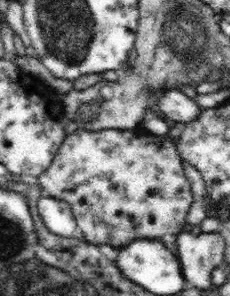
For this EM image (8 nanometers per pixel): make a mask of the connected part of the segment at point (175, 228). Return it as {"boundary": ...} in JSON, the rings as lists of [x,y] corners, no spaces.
{"boundary":[[[82,128],[76,129],[69,134],[58,149],[57,155],[52,159],[51,165],[43,172],[43,175],[38,178],[38,184],[41,188],[44,188],[48,192],[48,196],[63,200],[69,204],[72,209],[75,220],[77,221],[77,228],[81,230],[81,233],[85,236],[85,240],[88,240],[90,244],[110,244],[113,247],[118,247],[120,244],[131,243],[132,239],[158,239],[161,240],[164,234],[178,235],[182,232],[182,227],[186,221],[186,215],[190,210],[190,204],[192,204],[192,188],[190,182],[186,178],[184,168],[182,167],[182,159],[177,151],[177,144],[172,142],[170,136],[166,135],[152,135],[141,130],[132,129],[108,129],[100,131],[84,130]]]}

